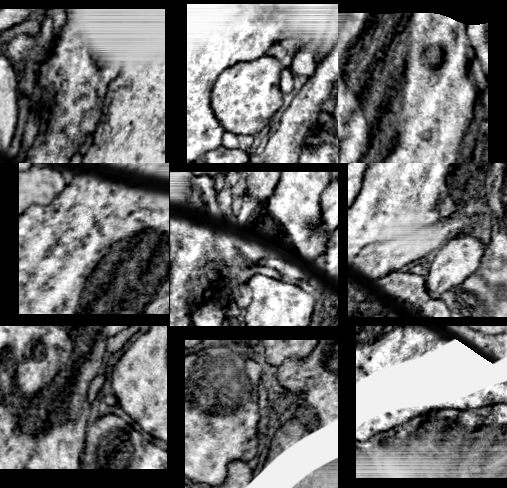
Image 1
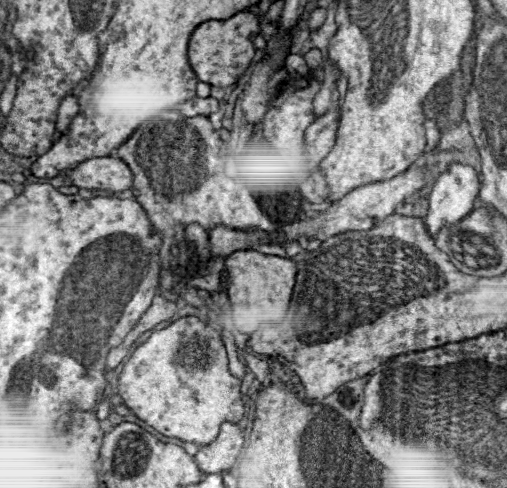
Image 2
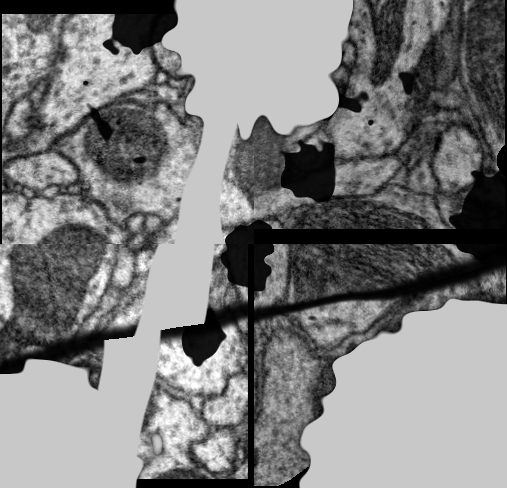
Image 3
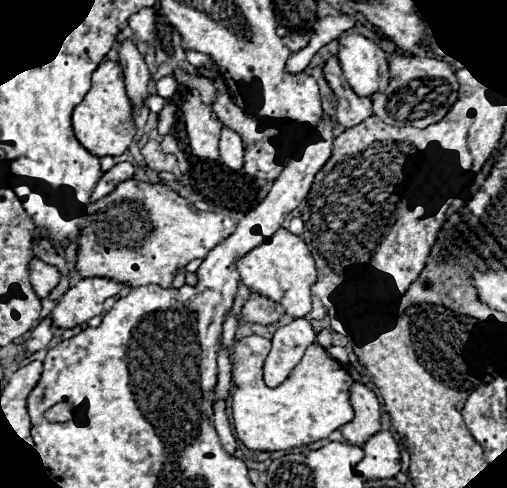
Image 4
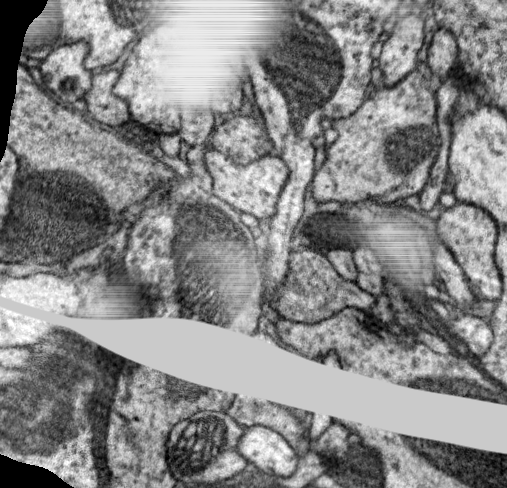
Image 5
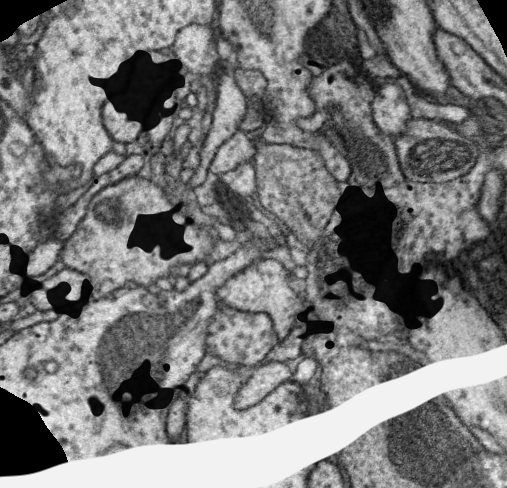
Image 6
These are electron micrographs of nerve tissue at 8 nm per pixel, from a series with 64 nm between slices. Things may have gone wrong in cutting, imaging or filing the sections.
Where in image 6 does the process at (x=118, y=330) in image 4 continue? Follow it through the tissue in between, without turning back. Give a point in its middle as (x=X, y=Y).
(x=84, y=447)

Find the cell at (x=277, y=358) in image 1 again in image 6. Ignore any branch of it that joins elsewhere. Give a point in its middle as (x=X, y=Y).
(x=264, y=287)

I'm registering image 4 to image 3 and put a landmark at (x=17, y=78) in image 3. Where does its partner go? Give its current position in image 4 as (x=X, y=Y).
(x=4, y=247)

